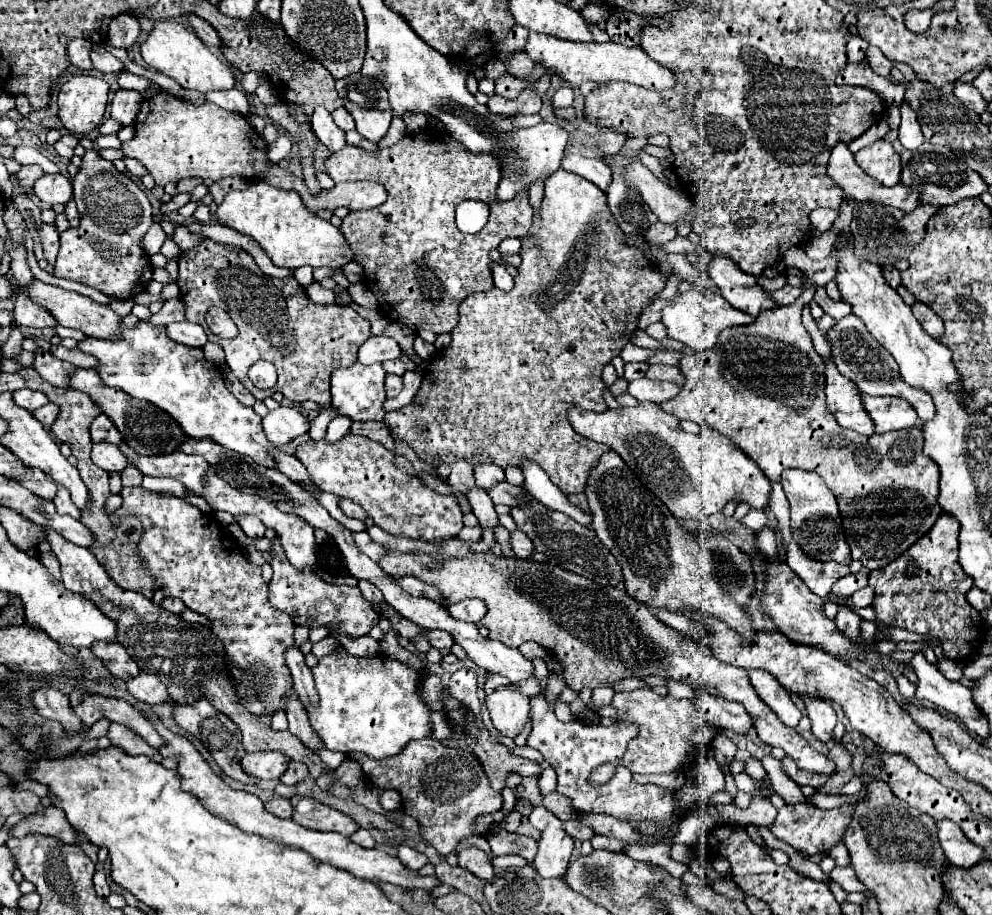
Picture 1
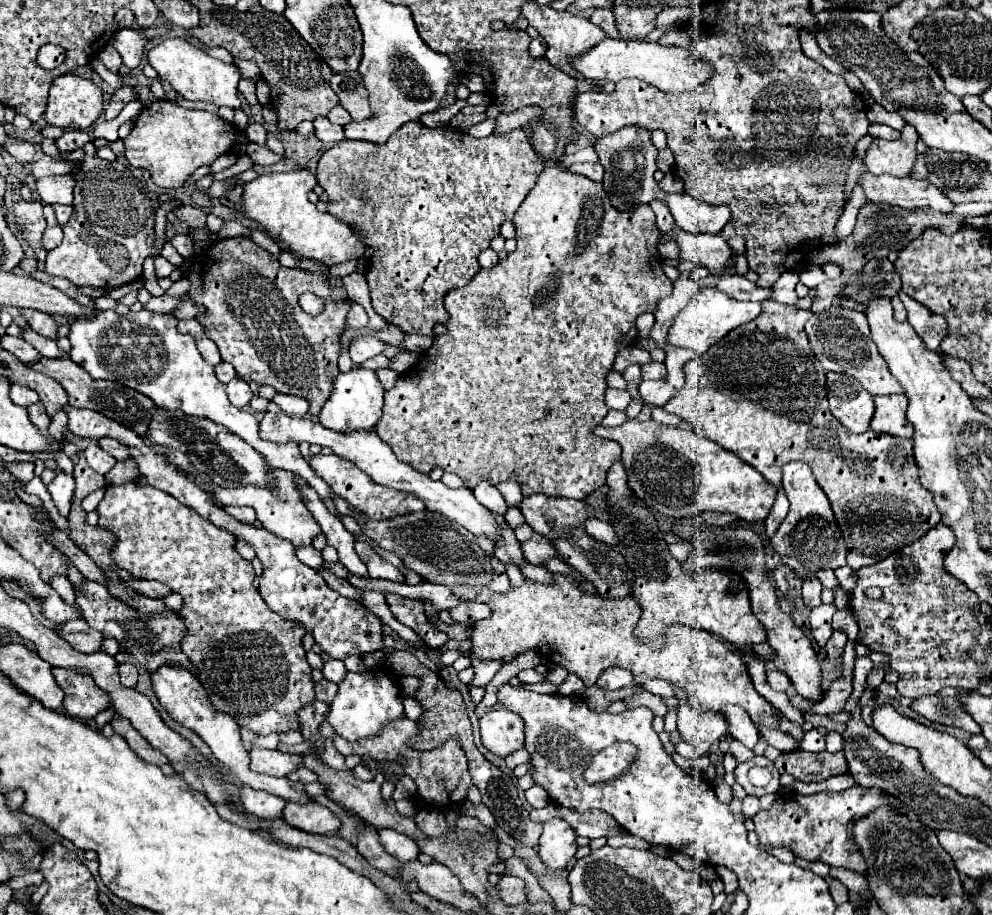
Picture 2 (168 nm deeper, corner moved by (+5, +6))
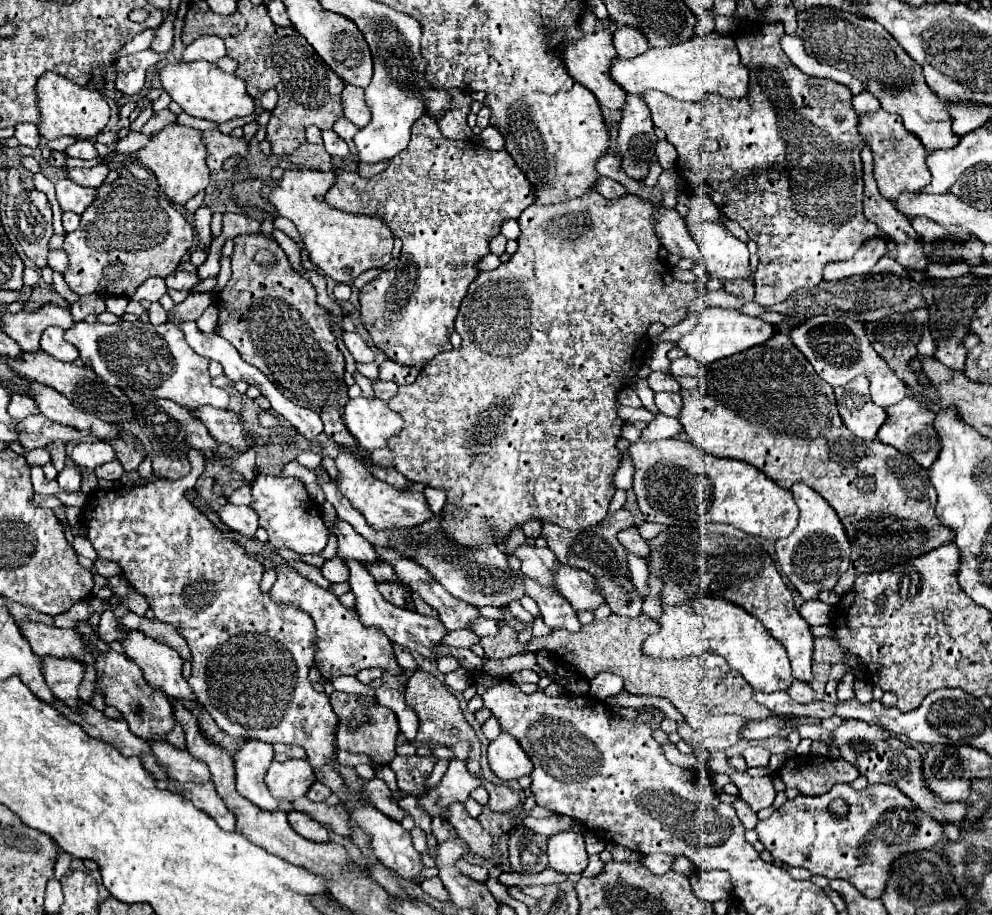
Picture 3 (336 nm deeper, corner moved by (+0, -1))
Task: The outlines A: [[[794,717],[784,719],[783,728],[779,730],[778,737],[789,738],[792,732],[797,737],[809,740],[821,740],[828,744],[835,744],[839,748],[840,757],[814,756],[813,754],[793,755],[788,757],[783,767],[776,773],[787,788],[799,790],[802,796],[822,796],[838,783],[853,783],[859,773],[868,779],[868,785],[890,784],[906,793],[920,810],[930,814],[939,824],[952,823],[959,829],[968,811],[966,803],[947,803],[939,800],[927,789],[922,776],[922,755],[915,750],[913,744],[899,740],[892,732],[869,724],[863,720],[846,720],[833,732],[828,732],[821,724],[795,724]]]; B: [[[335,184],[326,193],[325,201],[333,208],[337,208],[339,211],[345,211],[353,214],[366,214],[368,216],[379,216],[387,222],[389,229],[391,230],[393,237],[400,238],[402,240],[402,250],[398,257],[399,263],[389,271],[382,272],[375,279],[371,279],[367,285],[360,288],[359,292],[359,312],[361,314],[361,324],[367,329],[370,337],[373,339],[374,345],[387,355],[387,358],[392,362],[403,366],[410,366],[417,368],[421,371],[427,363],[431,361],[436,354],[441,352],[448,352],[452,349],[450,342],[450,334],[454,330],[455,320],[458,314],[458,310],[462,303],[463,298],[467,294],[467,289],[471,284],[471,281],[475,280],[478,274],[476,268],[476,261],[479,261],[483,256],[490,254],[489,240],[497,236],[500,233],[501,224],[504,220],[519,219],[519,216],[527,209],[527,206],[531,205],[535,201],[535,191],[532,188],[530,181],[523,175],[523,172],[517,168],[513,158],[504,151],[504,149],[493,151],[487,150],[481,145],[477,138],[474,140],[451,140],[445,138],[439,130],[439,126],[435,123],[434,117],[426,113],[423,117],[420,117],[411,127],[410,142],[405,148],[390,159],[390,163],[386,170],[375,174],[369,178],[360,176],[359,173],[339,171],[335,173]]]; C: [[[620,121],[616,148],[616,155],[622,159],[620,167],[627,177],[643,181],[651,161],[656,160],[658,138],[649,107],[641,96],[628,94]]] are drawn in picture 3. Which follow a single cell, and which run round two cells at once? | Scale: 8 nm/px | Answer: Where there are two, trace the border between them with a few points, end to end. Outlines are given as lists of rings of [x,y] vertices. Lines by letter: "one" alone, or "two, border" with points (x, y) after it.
A: two, border (839, 757), (852, 763), (860, 772)
B: one
C: one

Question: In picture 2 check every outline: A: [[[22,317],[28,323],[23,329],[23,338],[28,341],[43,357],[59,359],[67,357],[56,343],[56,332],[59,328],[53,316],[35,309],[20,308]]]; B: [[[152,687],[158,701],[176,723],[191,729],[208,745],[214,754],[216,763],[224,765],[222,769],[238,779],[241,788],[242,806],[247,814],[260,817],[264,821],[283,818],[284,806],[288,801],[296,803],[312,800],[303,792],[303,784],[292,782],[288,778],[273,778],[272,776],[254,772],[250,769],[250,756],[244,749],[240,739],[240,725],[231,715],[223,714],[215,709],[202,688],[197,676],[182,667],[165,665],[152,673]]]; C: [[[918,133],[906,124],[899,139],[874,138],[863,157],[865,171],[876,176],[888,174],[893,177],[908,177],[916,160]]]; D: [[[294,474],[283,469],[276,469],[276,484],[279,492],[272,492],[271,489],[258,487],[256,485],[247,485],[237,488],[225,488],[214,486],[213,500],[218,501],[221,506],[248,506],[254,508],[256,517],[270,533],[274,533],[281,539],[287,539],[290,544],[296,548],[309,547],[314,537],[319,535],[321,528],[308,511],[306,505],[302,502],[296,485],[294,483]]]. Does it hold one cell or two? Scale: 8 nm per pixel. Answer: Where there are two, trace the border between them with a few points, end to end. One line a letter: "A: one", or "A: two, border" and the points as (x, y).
A: two, border (28, 327), (42, 334), (55, 340)
B: two, border (240, 786), (246, 785), (254, 789), (262, 789), (274, 795), (279, 795), (287, 801)
C: one
D: one

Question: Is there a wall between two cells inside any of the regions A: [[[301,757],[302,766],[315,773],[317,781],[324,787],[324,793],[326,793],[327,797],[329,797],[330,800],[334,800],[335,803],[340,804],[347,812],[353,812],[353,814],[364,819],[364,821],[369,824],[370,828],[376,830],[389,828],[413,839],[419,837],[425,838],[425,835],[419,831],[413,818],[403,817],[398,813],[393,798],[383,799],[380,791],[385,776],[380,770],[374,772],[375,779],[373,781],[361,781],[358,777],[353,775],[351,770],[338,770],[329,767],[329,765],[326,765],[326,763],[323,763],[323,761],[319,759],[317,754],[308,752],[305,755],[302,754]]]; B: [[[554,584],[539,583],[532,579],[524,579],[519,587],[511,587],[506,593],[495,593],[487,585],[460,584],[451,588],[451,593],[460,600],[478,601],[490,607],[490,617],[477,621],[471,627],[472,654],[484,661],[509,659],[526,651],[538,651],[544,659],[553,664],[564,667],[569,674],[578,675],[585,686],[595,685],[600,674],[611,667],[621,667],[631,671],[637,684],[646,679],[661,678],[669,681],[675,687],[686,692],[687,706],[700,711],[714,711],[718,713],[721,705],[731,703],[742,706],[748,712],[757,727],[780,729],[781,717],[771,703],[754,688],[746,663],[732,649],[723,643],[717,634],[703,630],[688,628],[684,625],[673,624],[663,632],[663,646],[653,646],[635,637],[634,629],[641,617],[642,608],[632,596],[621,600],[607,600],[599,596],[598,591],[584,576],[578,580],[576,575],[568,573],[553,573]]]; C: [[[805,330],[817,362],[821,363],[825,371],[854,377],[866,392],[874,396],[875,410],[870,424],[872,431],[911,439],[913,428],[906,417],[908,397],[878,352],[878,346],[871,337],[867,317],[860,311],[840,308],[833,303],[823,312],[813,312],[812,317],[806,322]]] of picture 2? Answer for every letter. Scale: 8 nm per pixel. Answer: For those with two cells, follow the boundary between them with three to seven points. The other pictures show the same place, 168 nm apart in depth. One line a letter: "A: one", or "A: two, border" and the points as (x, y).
A: one
B: one
C: two, border (904, 394), (881, 394), (874, 397)

